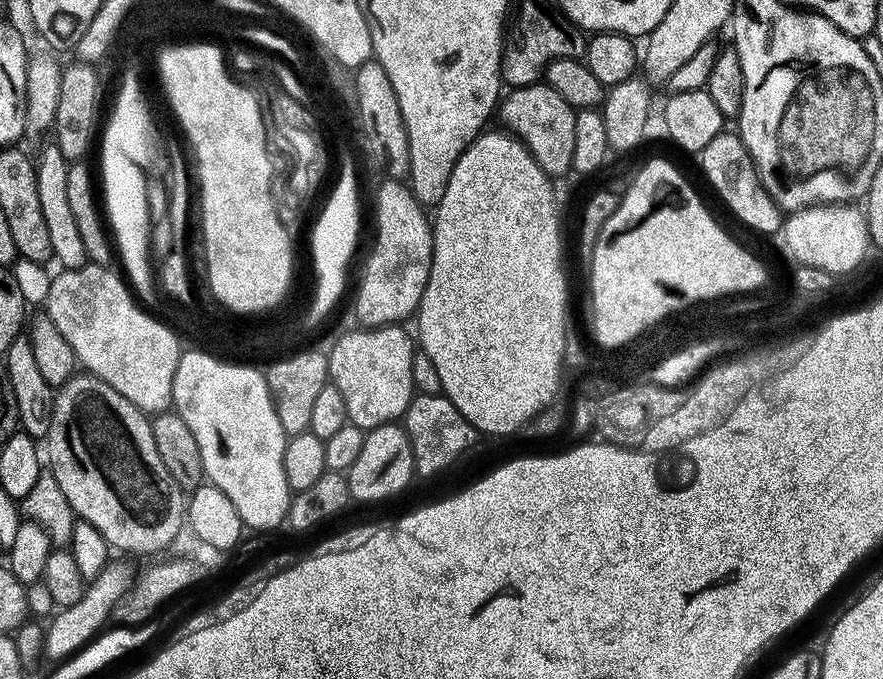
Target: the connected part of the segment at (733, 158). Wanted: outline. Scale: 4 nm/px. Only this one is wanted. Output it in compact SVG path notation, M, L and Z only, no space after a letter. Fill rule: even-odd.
M735 131L719 132L704 149L698 153L700 168L712 188L724 199L724 204L745 224L756 232L776 232L782 228L782 209L770 198L770 194L760 184L754 162Z

